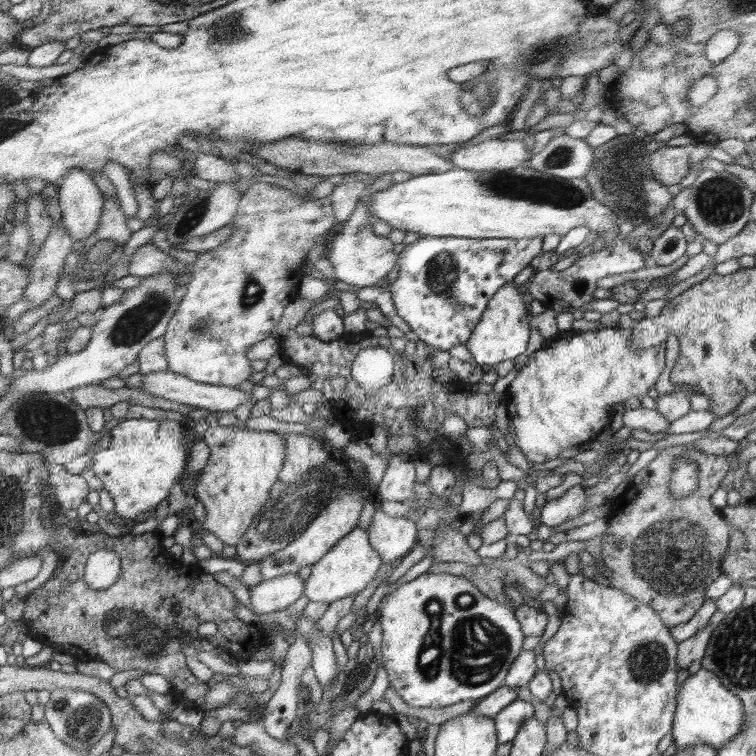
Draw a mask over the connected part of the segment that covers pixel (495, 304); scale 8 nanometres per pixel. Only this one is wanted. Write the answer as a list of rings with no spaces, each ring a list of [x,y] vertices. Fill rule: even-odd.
[[[509,282],[488,301],[479,324],[475,326],[470,340],[465,345],[474,357],[474,363],[485,369],[494,368],[504,360],[514,359],[516,356],[524,354],[528,348],[528,336],[530,336],[530,324],[528,324],[526,302],[518,290],[518,285]]]

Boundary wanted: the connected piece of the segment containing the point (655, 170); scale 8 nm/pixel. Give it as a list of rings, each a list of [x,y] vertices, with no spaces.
[[[665,146],[652,152],[652,173],[664,186],[676,186],[692,174],[692,147]]]

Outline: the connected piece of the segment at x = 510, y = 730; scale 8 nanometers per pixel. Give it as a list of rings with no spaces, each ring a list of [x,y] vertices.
[[[519,698],[501,710],[494,719],[500,744],[512,742],[518,736],[524,722],[533,717],[534,706],[532,703]]]

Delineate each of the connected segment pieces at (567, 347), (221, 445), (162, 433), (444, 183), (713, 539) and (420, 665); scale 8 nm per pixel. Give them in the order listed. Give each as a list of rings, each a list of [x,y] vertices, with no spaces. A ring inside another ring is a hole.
[[[622,326],[586,332],[572,329],[562,332],[558,338],[544,344],[527,358],[525,365],[508,386],[505,404],[509,420],[512,420],[516,431],[515,444],[530,463],[553,463],[555,456],[565,448],[596,440],[610,424],[610,416],[614,415],[610,412],[614,413],[614,406],[624,404],[624,400],[630,398],[648,395],[648,390],[664,372],[666,342],[637,350],[632,336],[631,329]]]
[[[239,425],[209,427],[202,440],[211,448],[211,455],[194,484],[193,495],[204,504],[206,519],[197,522],[194,532],[203,534],[208,530],[224,544],[236,546],[243,540],[243,535],[251,527],[255,517],[262,512],[264,504],[270,498],[272,486],[276,484],[276,480],[279,480],[280,469],[283,468],[283,462],[287,458],[287,441],[282,434],[274,431],[249,430]]]
[[[124,419],[100,437],[99,449],[92,457],[90,468],[102,480],[115,502],[115,514],[124,520],[136,518],[138,514],[156,508],[170,494],[172,484],[180,484],[184,478],[186,454],[191,440],[182,436],[182,426],[175,419]]]
[[[524,166],[512,168],[510,171],[486,171],[484,173],[478,173],[470,170],[461,170],[455,168],[454,170],[448,170],[444,174],[428,174],[423,176],[412,176],[412,179],[402,183],[391,183],[388,190],[382,192],[376,192],[370,195],[370,197],[364,201],[365,205],[369,206],[369,210],[372,214],[380,220],[385,220],[392,226],[392,228],[398,228],[398,230],[405,230],[406,232],[418,232],[421,237],[457,237],[457,238],[512,238],[515,240],[521,240],[526,238],[540,237],[542,240],[548,236],[548,234],[558,234],[561,238],[567,232],[570,232],[572,228],[576,226],[586,226],[590,229],[590,234],[596,234],[596,240],[590,244],[588,252],[603,250],[604,247],[614,246],[615,239],[619,236],[619,220],[615,211],[610,210],[604,203],[601,203],[598,199],[592,198],[594,192],[590,190],[590,184],[586,184],[582,178],[574,179],[574,182],[570,182],[570,179],[555,178],[554,176],[540,173],[532,169],[526,169]]]
[[[690,445],[666,447],[647,467],[633,476],[621,496],[610,499],[609,527],[604,534],[608,535],[608,541],[601,546],[602,562],[596,563],[599,574],[610,581],[610,587],[626,592],[636,602],[647,603],[654,610],[660,610],[668,626],[692,621],[706,601],[706,588],[723,574],[721,560],[729,548],[731,526],[723,519],[719,511],[721,508],[712,505],[710,497],[729,472],[726,457],[702,453]],[[679,456],[695,460],[699,466],[698,486],[685,497],[673,497],[671,493],[673,464]]]
[[[450,573],[418,576],[398,586],[382,600],[381,654],[389,684],[409,704],[416,708],[440,708],[458,702],[479,700],[506,684],[507,674],[516,658],[523,653],[526,637],[522,624],[509,606],[484,595],[475,583]]]

